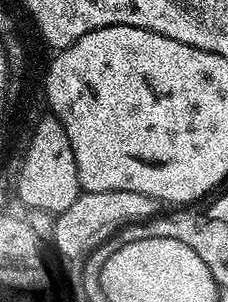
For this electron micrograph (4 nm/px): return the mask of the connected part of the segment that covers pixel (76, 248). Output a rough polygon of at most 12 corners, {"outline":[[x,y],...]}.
{"outline":[[129,191],[81,193],[55,216],[52,239],[87,260],[108,239],[157,214]]}

